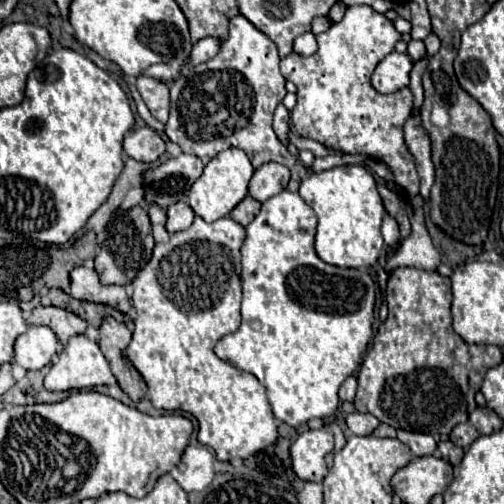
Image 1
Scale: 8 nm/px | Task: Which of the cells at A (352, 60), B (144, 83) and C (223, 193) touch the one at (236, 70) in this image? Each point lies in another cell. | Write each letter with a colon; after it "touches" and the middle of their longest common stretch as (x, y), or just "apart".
A: touches (280, 71)
B: touches (169, 104)
C: touches (238, 148)

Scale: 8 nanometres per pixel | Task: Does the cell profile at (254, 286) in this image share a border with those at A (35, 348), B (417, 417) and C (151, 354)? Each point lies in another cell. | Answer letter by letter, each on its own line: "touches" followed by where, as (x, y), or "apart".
A: apart
B: touches (361, 360)
C: touches (237, 330)

